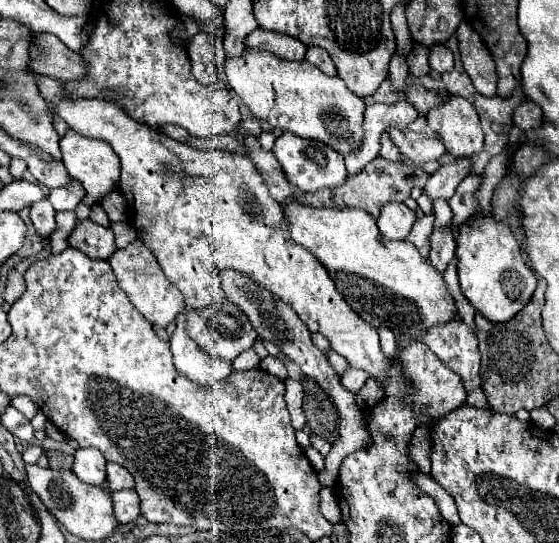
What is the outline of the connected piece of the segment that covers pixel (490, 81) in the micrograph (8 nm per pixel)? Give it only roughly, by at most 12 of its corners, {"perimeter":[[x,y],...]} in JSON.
{"perimeter":[[467,22],[457,28],[463,68],[477,92],[497,94],[495,62]]}

